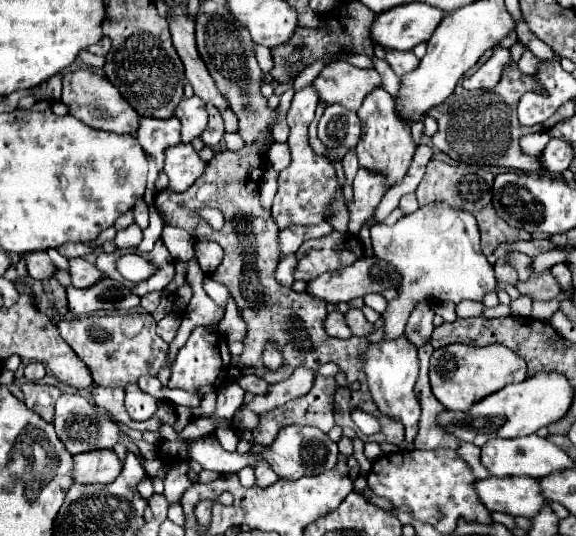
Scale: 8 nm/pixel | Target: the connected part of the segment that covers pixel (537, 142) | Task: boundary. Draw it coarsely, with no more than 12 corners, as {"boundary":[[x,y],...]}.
{"boundary":[[542,131],[524,137],[522,149],[538,157],[548,145],[550,135]]}

